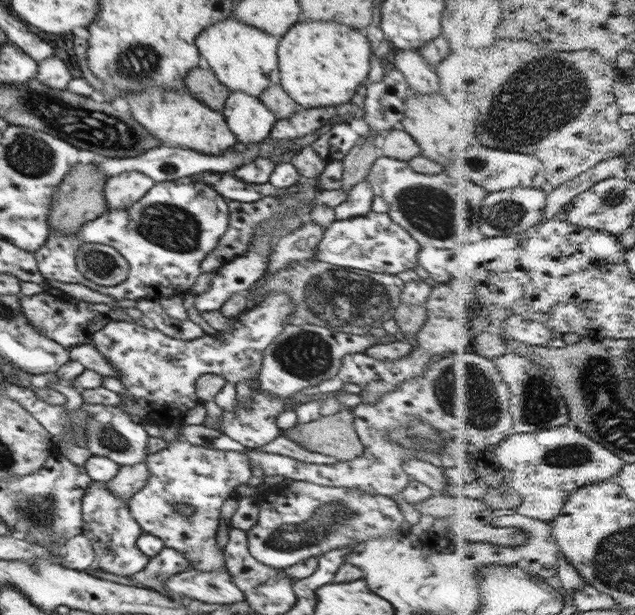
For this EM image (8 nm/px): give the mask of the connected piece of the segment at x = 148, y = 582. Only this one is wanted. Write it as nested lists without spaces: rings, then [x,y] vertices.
[[[165,547],[159,554],[150,557],[143,570],[128,577],[135,580],[133,584],[139,584],[143,588],[157,591],[165,588],[167,578],[171,578],[187,568],[190,568],[190,562],[185,558],[183,552]]]

